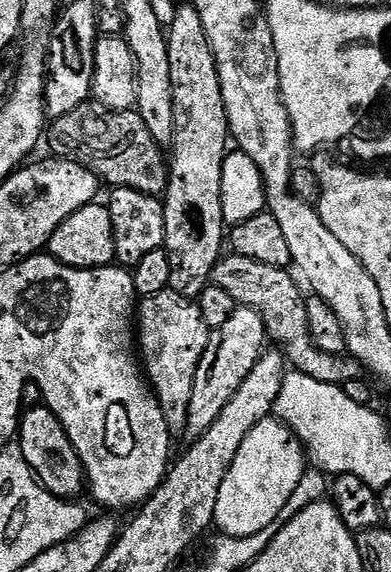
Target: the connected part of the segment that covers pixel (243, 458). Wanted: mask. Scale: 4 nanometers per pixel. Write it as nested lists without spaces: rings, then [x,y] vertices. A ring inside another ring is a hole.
[[[278,418],[257,422],[253,430],[241,442],[225,482],[221,482],[221,494],[217,494],[217,510],[214,527],[222,535],[233,538],[249,538],[249,534],[261,534],[278,517],[287,496],[293,495],[298,482],[309,468],[303,443],[291,433],[291,429]]]

